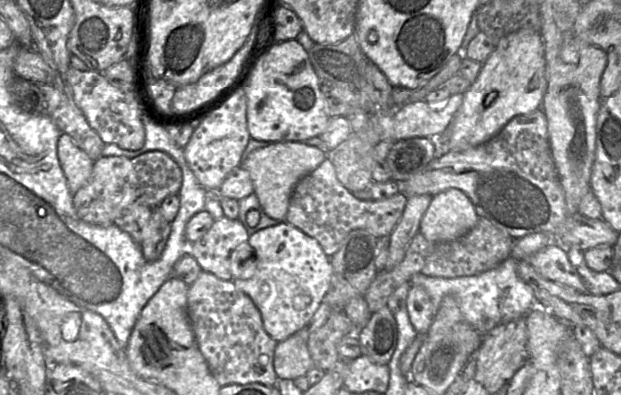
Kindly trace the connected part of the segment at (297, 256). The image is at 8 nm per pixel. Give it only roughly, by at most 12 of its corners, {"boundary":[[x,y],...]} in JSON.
{"boundary":[[287,222],[231,253],[236,289],[277,342],[308,324],[330,257]]}

